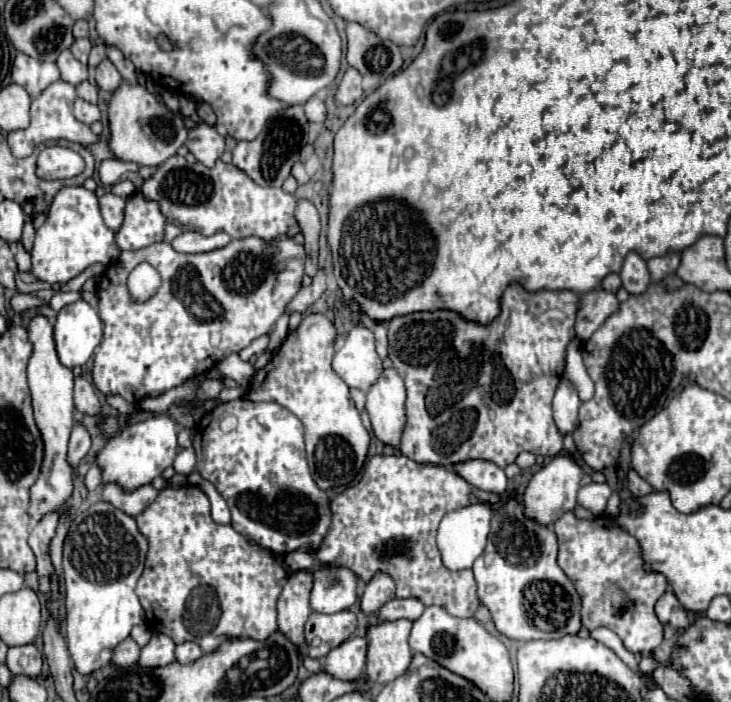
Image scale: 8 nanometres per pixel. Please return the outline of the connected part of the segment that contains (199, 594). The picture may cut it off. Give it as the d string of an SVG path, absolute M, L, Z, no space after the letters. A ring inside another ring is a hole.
M196 485L162 489L148 509L136 515L136 523L150 543L136 595L144 607L146 623L152 633L164 633L174 643L196 641L204 653L210 653L220 641L232 637L252 637L262 641L278 629L276 601L284 581L288 581L284 563L274 553L236 533L232 525L214 523L210 517L210 501Z

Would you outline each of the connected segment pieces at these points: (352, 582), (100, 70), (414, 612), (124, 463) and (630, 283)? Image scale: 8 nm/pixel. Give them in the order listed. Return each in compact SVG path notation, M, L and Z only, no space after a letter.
M314 563L310 569L314 587L310 595L310 607L318 613L338 613L352 607L358 599L360 577L338 565Z
M102 59L100 65L96 67L96 83L98 83L98 87L104 89L104 91L116 91L120 81L122 81L122 75L112 65L112 61L110 59Z
M392 599L380 609L380 619L386 619L386 621L396 621L396 619L416 621L422 611L424 611L424 605L416 599Z
M166 413L148 417L146 421L132 423L120 435L112 437L98 453L96 463L104 469L102 481L104 483L116 481L118 485L124 485L124 489L138 489L140 485L152 483L152 479L162 475L162 471L168 465L172 465L176 457L176 447L178 447L176 433L178 433L178 427Z
M628 253L620 271L620 279L622 279L622 287L632 293L644 293L644 289L650 285L650 271L646 267L646 261L638 255L638 253Z

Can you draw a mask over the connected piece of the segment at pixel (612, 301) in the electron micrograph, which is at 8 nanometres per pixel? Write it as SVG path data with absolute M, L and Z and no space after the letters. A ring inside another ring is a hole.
M594 289L580 295L580 305L578 305L576 323L574 323L576 337L582 341L588 341L588 337L596 331L596 327L600 327L612 313L616 313L618 305L620 303L616 295L604 289Z

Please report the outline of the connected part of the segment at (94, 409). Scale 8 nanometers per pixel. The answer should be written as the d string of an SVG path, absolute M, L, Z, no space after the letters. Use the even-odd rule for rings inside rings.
M82 375L76 377L76 381L74 381L74 405L78 411L88 413L88 415L100 413L100 401L96 397L94 385Z

